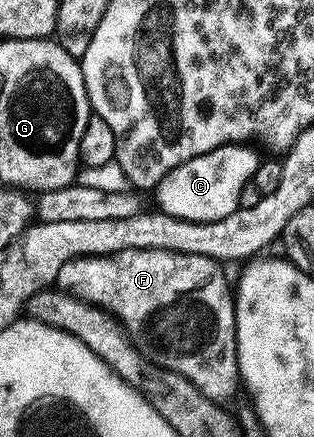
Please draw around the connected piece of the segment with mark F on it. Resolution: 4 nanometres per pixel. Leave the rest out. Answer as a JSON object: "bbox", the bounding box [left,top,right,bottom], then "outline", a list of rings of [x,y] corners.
{"bbox":[55,249,241,403],"outline":[[[122,249],[120,253],[110,253],[107,257],[73,258],[69,263],[65,263],[65,267],[61,267],[61,271],[57,271],[55,285],[62,289],[64,293],[71,293],[74,297],[88,301],[90,305],[97,305],[99,308],[107,310],[123,326],[148,361],[154,361],[156,365],[163,369],[172,369],[181,375],[185,375],[185,379],[189,379],[189,383],[197,386],[210,401],[223,403],[226,402],[226,397],[234,395],[235,388],[240,388],[241,378],[239,376],[239,357],[235,353],[235,303],[233,293],[232,290],[227,290],[227,281],[223,278],[223,273],[219,269],[222,268],[211,258],[193,255],[192,253],[175,253],[171,249]]]}

